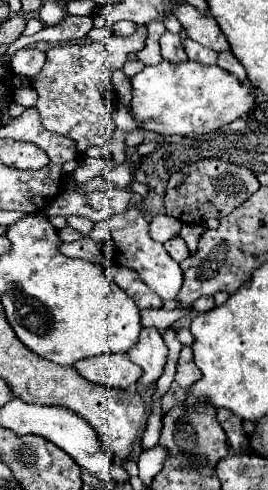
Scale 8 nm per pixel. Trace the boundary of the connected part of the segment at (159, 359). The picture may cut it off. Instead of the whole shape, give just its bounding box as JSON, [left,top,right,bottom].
[129,327,167,389]

